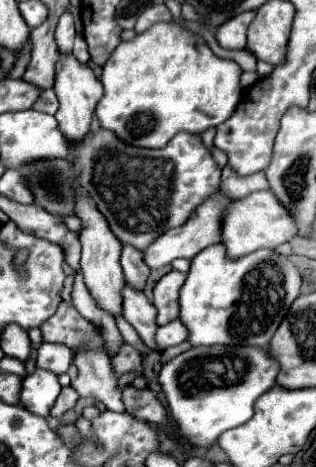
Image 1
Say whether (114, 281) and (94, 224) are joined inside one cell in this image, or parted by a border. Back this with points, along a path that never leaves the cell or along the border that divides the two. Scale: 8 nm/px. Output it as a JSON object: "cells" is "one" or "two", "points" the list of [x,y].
{"cells":"one","points":[[113,267],[113,252]]}

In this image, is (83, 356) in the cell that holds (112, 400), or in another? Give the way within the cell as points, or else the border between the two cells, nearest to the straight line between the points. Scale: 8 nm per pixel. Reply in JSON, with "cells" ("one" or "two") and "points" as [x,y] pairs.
{"cells":"one","points":[[95,381]]}

